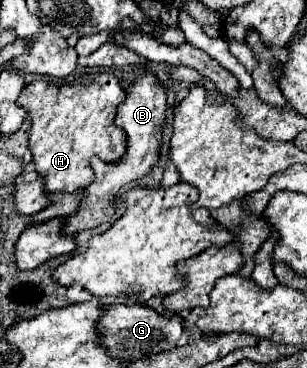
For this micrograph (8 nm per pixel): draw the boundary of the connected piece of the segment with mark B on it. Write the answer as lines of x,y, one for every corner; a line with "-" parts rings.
150,71
138,75
126,89
126,101
118,105
118,115
116,115
116,125
124,129
126,133
126,153
118,163
106,163
100,159
92,161
92,169
96,173
96,179
90,187
82,189
84,201
80,209
68,217
66,221
66,233
74,235
82,229
92,229
98,227
100,223
106,223
112,219
116,213
118,201
120,201
120,189
134,179
146,177
152,167
158,163
160,157
160,147
162,147
162,129
166,123
166,91
160,85
158,77

